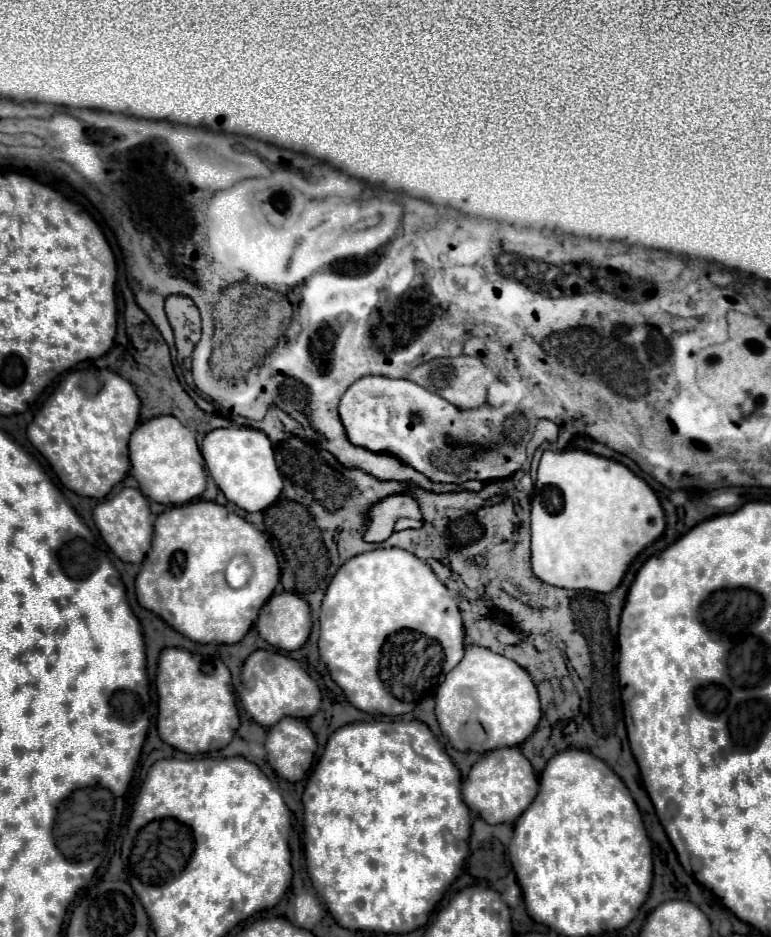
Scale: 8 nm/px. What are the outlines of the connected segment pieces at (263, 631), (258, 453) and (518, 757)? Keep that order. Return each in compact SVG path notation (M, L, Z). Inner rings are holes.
M274 593L262 607L256 629L262 639L282 651L300 649L310 635L310 605L296 593Z
M222 427L210 431L202 441L202 455L208 467L208 473L222 489L226 499L236 507L258 513L268 509L282 493L282 477L274 461L274 449L270 439L252 427Z
M502 747L488 751L476 761L462 785L462 799L470 811L478 813L488 823L514 823L538 793L538 779L530 761L518 747Z

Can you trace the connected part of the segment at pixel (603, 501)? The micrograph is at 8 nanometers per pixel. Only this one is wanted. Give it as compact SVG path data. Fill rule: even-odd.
M580 449L544 451L532 497L532 569L534 575L554 587L614 591L632 559L664 531L664 511L648 483L626 465Z

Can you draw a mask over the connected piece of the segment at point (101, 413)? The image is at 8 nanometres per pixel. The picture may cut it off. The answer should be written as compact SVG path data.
M76 369L64 375L58 389L48 397L50 405L46 401L36 414L28 427L28 439L30 443L48 459L54 473L58 475L60 483L68 487L70 491L82 495L82 497L94 497L104 499L106 493L120 483L128 469L130 469L130 457L128 457L128 441L132 431L138 425L138 411L140 411L140 399L134 391L134 387L122 379L120 375L108 371L108 369Z

